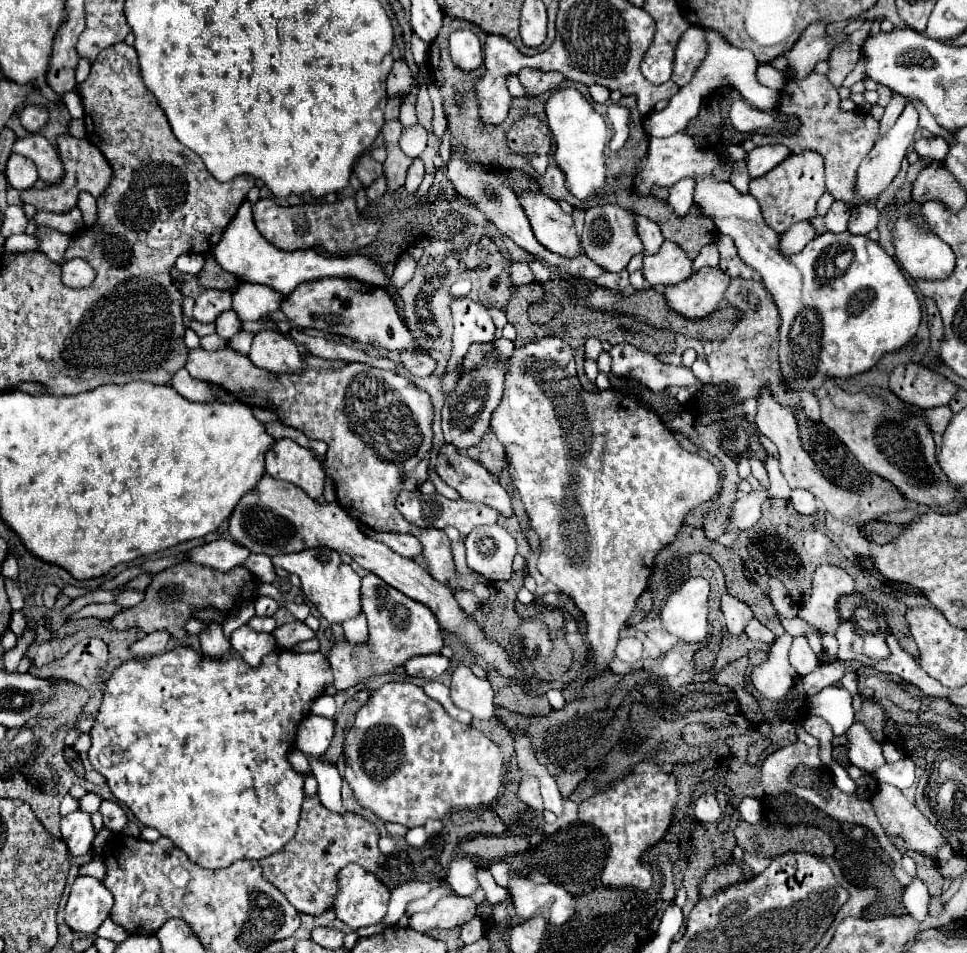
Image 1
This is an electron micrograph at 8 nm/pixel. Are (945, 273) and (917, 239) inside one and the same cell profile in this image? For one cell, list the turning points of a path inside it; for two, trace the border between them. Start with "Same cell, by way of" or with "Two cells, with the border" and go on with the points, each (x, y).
Same cell, by way of (935, 253)

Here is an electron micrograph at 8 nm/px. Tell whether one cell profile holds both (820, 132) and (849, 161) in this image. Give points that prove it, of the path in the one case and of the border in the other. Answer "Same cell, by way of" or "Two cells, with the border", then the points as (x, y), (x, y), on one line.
Same cell, by way of (844, 143)

